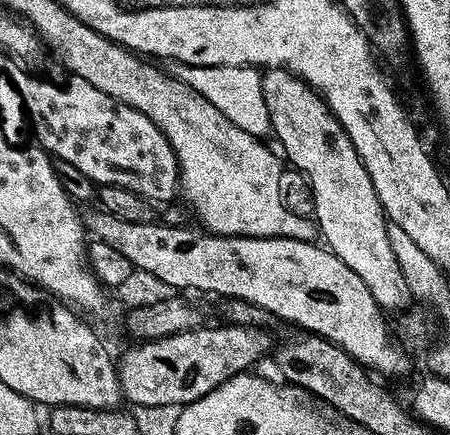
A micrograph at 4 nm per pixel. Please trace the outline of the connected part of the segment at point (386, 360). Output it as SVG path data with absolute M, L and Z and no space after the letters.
M94 209L95 211L83 211L81 215L81 222L88 232L95 234L94 238L105 245L113 245L113 249L117 249L117 253L121 253L121 257L129 257L131 266L137 270L144 270L148 273L153 273L154 276L159 277L161 281L165 281L168 285L173 285L178 289L189 287L191 289L199 289L209 293L217 293L219 297L226 297L229 299L243 299L246 303L254 303L255 306L261 309L268 310L269 313L276 316L279 321L287 325L294 325L296 328L303 328L303 330L311 332L314 335L319 335L322 338L328 339L329 342L335 343L345 353L352 356L352 358L361 361L363 367L370 369L372 372L380 371L383 375L399 375L407 367L408 352L402 346L391 340L391 335L387 332L387 323L384 312L380 310L378 304L375 303L373 296L370 295L369 289L365 282L361 281L361 277L357 277L357 273L353 273L353 269L349 269L349 265L345 265L345 261L341 261L331 250L326 246L320 245L315 241L308 241L306 239L257 239L250 235L216 235L214 232L197 228L189 229L187 227L177 227L175 225L165 225L152 221L150 223L134 223L133 221L121 221L121 217L113 217L108 211L102 209Z

